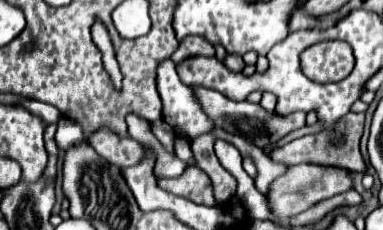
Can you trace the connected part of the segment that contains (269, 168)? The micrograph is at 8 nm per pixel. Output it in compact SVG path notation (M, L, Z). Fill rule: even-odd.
M217 128L217 138L229 140L233 146L237 146L241 150L241 156L247 156L249 154L255 160L257 170L259 170L259 176L255 178L255 186L257 186L257 190L261 190L261 194L267 194L269 188L271 188L271 184L273 184L273 180L277 180L279 176L283 176L287 172L287 166L285 164L277 164L277 162L269 160L267 154L263 154L261 148L251 146L251 142L247 142L241 136L233 136L233 134L223 132L221 128Z

